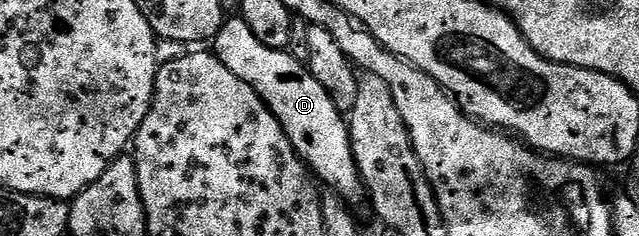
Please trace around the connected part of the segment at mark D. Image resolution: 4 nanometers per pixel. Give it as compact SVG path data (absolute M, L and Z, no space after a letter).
M239 17L225 18L224 24L221 25L214 40L214 54L220 58L222 65L226 65L230 69L230 73L234 73L234 77L246 81L246 85L250 85L250 89L254 89L258 93L261 101L272 110L274 117L284 127L286 137L290 137L294 149L307 163L309 171L325 188L328 186L329 192L339 195L349 205L365 202L366 188L363 179L360 178L358 165L354 161L347 118L334 105L330 93L326 93L326 89L322 89L322 85L318 85L318 81L314 81L314 77L309 73L305 64L296 61L287 50L275 51L262 41L258 41L258 37L254 33L250 33L248 21Z

